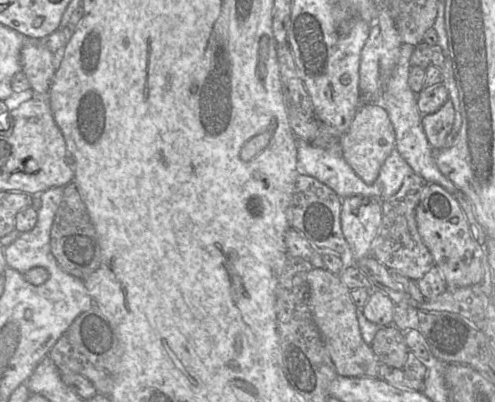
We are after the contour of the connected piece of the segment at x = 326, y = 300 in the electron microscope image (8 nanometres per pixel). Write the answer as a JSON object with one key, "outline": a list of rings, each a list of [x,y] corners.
{"outline":[[[313,268],[308,273],[308,283],[313,318],[338,376],[378,378],[380,362],[371,346],[362,338],[351,290],[343,284],[340,276],[326,269]]]}

